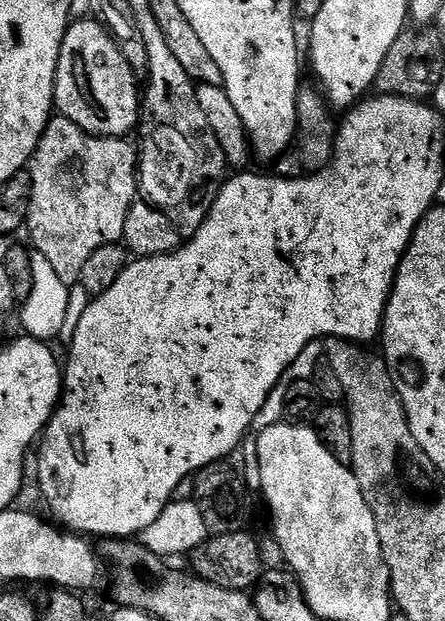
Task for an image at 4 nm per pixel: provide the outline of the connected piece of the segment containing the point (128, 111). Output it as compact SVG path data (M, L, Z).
M75 20L65 32L61 56L55 77L55 110L85 132L99 138L121 138L131 133L141 122L141 82L137 71L129 64L98 20Z

